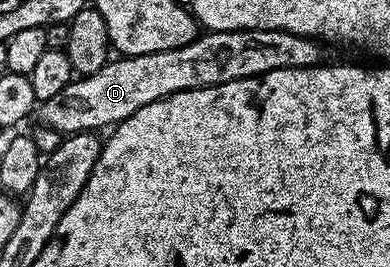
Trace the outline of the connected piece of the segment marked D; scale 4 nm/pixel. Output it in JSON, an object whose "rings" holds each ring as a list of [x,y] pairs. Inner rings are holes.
{"rings":[[[275,29],[206,31],[195,37],[192,43],[172,51],[119,56],[107,61],[100,71],[87,77],[79,76],[70,81],[64,91],[41,102],[36,117],[48,128],[55,129],[58,135],[102,131],[102,128],[105,130],[128,119],[128,115],[136,115],[140,107],[148,107],[148,103],[156,103],[156,99],[164,99],[173,93],[207,89],[245,77],[261,77],[263,73],[277,69],[310,69],[323,60],[321,48],[323,46],[313,37]]]}

